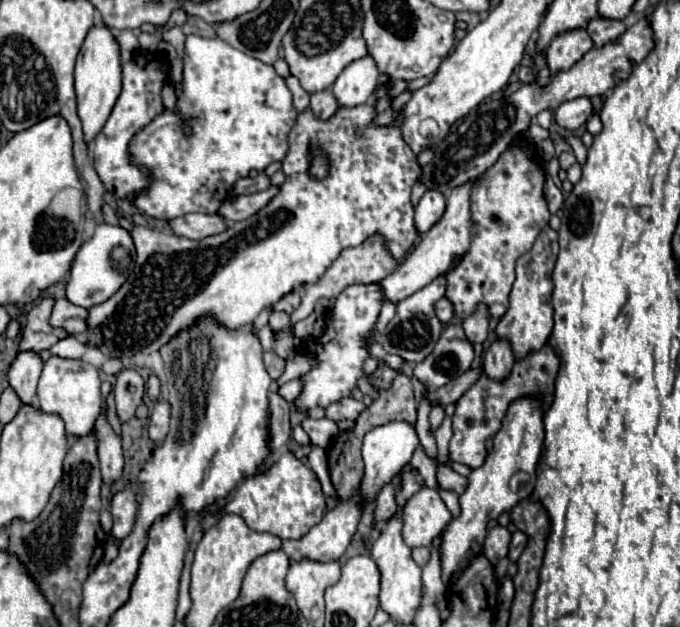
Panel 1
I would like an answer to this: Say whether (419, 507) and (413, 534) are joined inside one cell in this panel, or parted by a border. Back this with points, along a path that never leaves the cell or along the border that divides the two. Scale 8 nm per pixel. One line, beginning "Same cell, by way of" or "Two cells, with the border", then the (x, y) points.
Same cell, by way of (416, 522)

